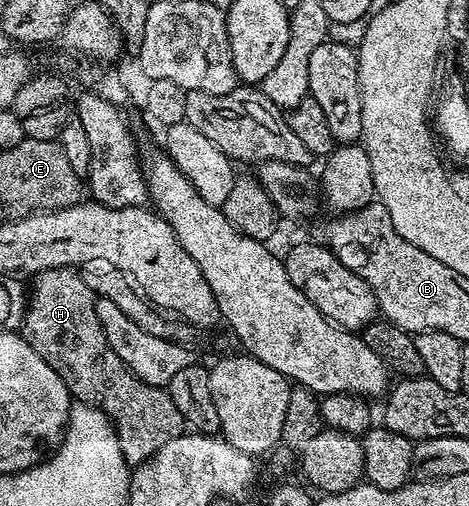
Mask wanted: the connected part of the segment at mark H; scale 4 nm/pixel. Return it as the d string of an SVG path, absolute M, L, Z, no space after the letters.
M58 267L48 271L38 272L34 276L35 288L32 286L29 291L29 302L27 312L23 318L21 334L24 339L41 353L41 357L65 381L72 400L80 403L87 403L90 407L96 407L106 413L115 425L115 432L121 441L121 453L128 465L144 463L161 445L173 437L184 434L185 424L177 405L173 405L171 394L162 387L154 387L145 381L141 381L109 349L109 341L105 341L105 329L101 329L101 321L97 321L97 309L95 308L96 295L81 281L78 270L70 267Z

